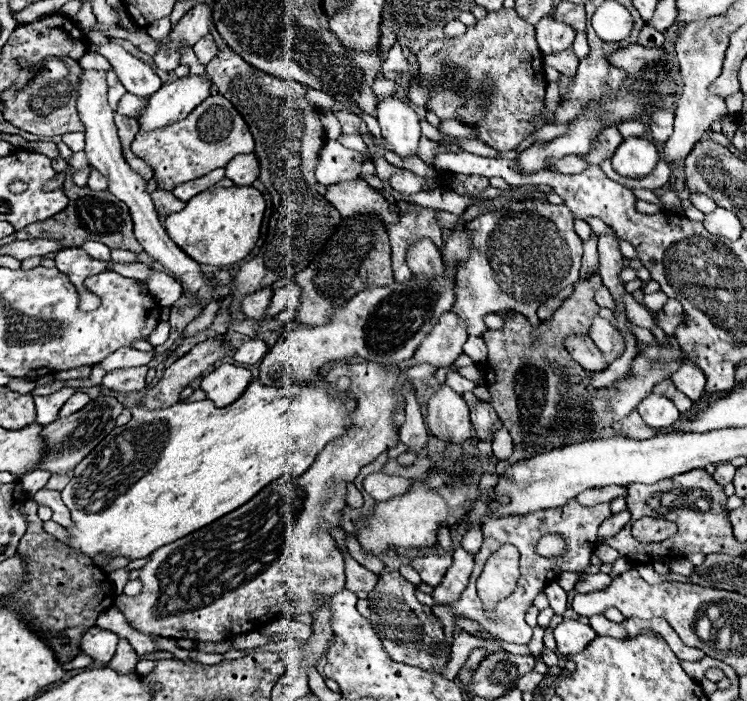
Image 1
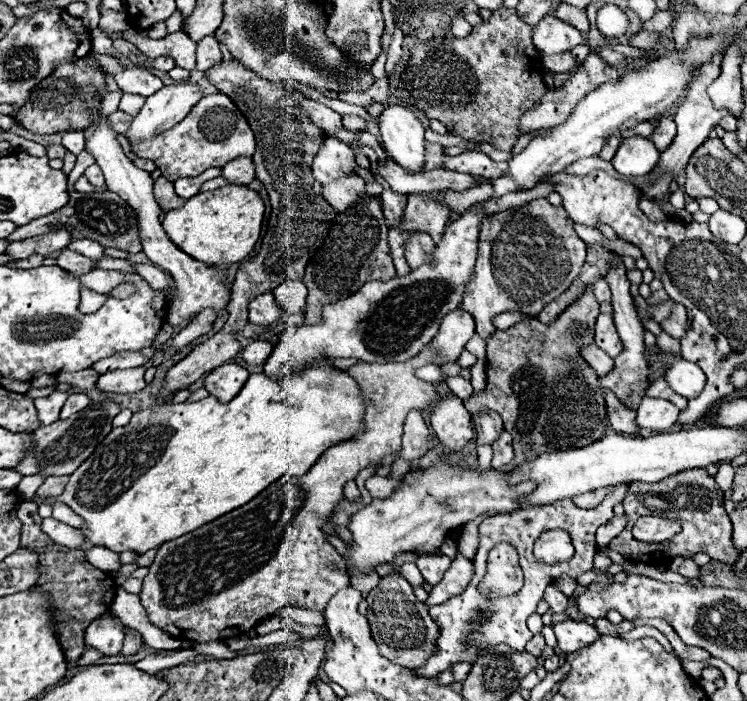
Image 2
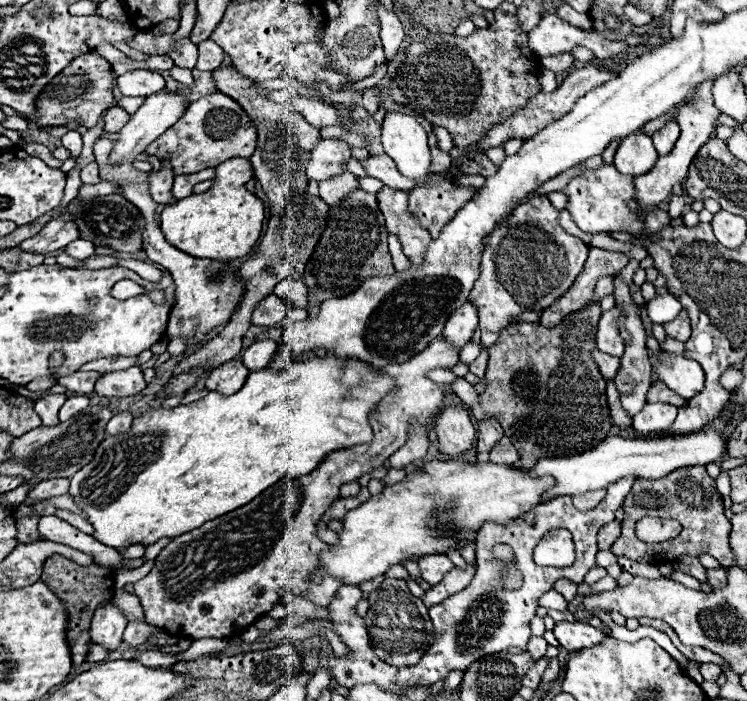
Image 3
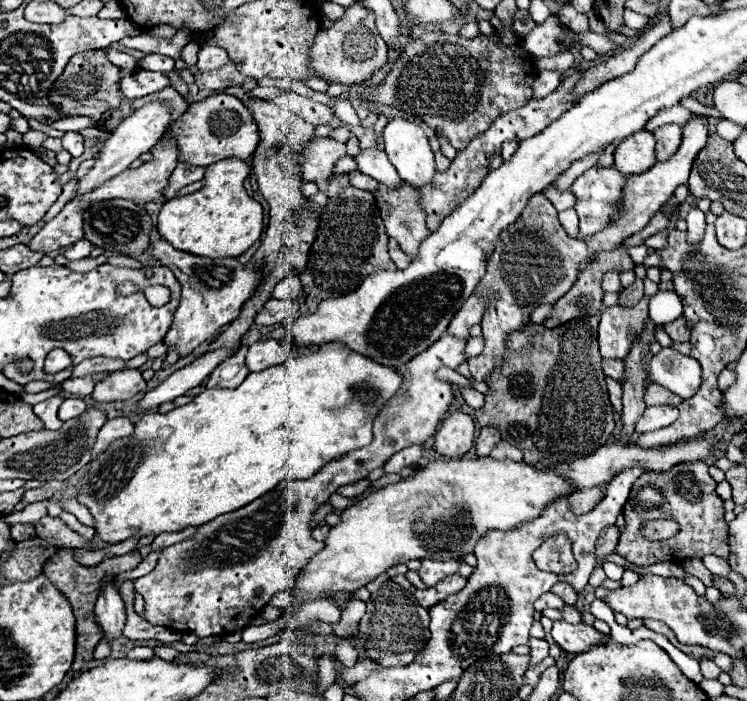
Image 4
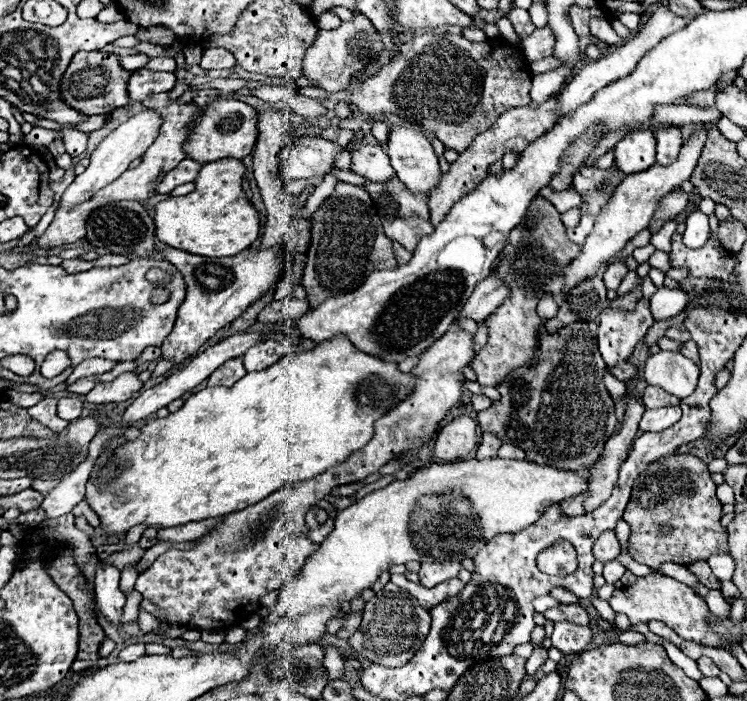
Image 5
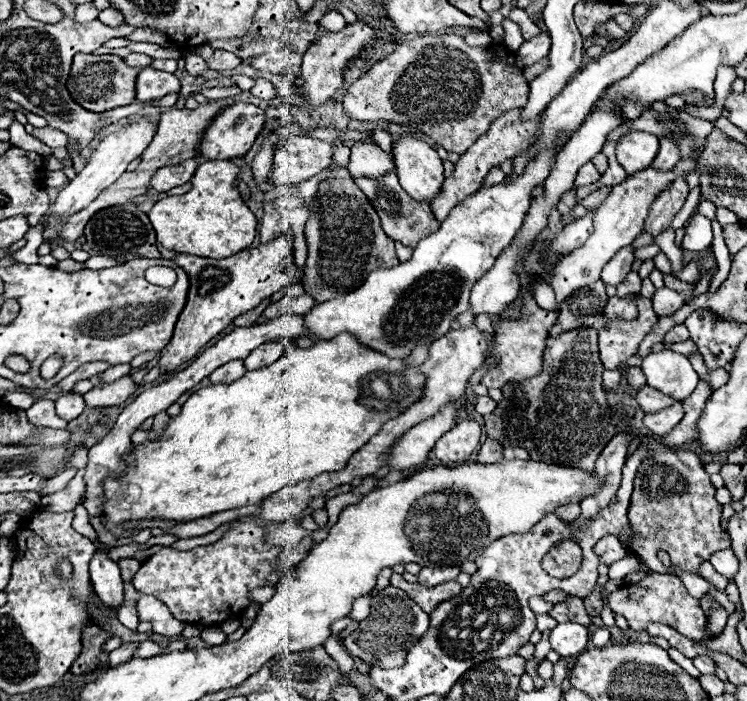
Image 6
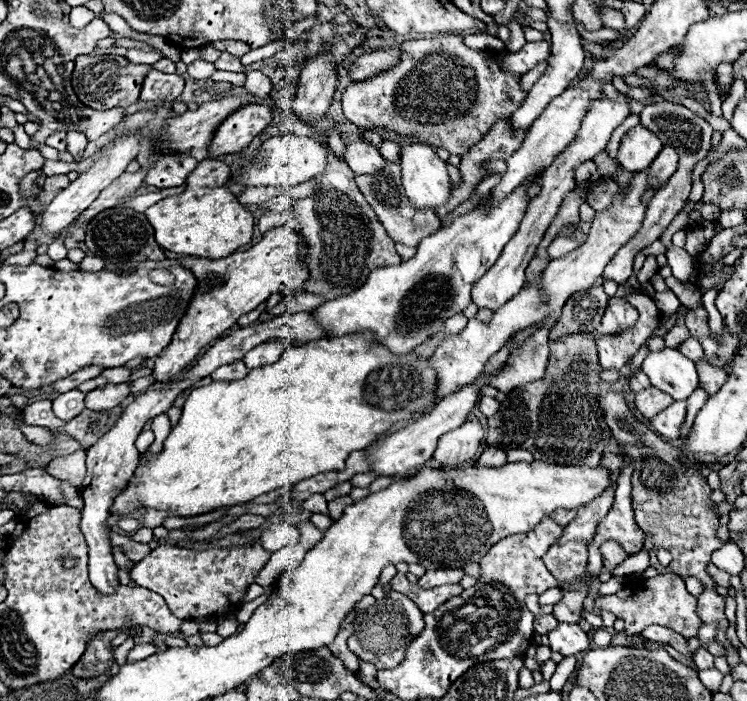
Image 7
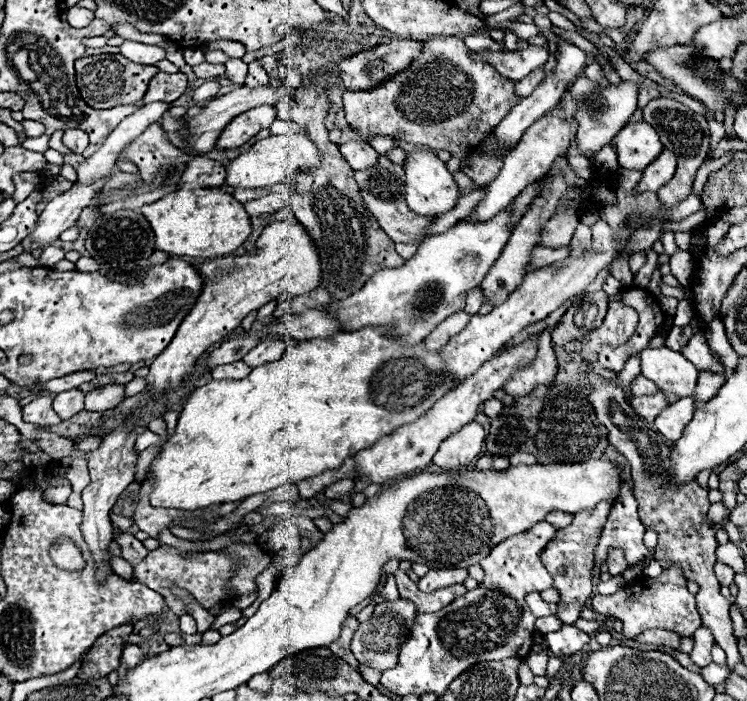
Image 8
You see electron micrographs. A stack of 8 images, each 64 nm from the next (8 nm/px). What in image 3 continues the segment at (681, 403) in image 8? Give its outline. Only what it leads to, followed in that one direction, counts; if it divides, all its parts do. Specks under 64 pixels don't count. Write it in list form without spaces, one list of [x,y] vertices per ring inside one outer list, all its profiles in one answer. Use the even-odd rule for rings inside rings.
[[[646,402],[644,408],[634,416],[634,430],[642,434],[668,430],[676,420],[676,412],[678,408],[666,402]]]

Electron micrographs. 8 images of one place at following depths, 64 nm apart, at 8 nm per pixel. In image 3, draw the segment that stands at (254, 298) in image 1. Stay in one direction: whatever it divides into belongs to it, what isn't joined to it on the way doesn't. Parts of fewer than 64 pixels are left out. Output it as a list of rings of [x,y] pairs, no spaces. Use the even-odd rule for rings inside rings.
[[[270,294],[266,300],[256,304],[256,310],[252,312],[252,324],[272,328],[278,326],[286,318],[286,314],[288,314],[288,306],[280,302],[278,296]]]

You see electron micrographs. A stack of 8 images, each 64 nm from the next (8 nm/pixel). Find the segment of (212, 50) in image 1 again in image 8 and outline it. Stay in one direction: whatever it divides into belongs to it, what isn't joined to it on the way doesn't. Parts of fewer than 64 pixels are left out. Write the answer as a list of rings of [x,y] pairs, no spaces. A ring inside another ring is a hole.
[[[228,58],[224,62],[224,68],[230,74],[230,78],[232,78],[234,84],[238,84],[238,86],[244,84],[244,80],[246,80],[246,64],[240,58]]]

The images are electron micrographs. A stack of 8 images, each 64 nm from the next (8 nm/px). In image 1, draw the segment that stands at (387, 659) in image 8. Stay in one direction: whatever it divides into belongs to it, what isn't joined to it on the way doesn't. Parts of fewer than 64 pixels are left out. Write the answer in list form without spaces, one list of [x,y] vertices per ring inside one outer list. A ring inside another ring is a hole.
[[[386,572],[380,576],[376,588],[368,594],[370,602],[370,622],[378,636],[382,638],[384,650],[394,658],[396,662],[418,666],[422,670],[430,670],[434,674],[444,674],[448,664],[448,652],[438,652],[436,656],[428,654],[428,646],[440,646],[444,644],[444,628],[442,622],[432,614],[432,608],[420,604],[414,596],[416,588],[410,584],[400,572]]]

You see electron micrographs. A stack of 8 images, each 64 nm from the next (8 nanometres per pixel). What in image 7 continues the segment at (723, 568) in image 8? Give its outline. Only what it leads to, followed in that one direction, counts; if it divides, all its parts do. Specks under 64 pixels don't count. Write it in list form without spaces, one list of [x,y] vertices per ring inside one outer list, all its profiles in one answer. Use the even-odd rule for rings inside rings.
[[[708,564],[708,566],[706,566],[706,570],[708,570],[708,574],[714,578],[716,586],[724,586],[724,588],[728,588],[728,586],[730,586],[730,574],[726,574],[726,572],[718,570],[714,564]]]

